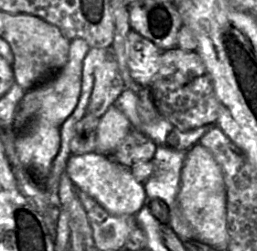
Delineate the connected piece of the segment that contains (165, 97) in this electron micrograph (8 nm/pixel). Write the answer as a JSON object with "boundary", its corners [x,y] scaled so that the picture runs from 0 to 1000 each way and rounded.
{"boundary":[[[693,187],[634,203],[623,271],[584,339],[595,406],[623,454],[704,522],[840,498],[848,402],[813,291],[778,219]]]}

